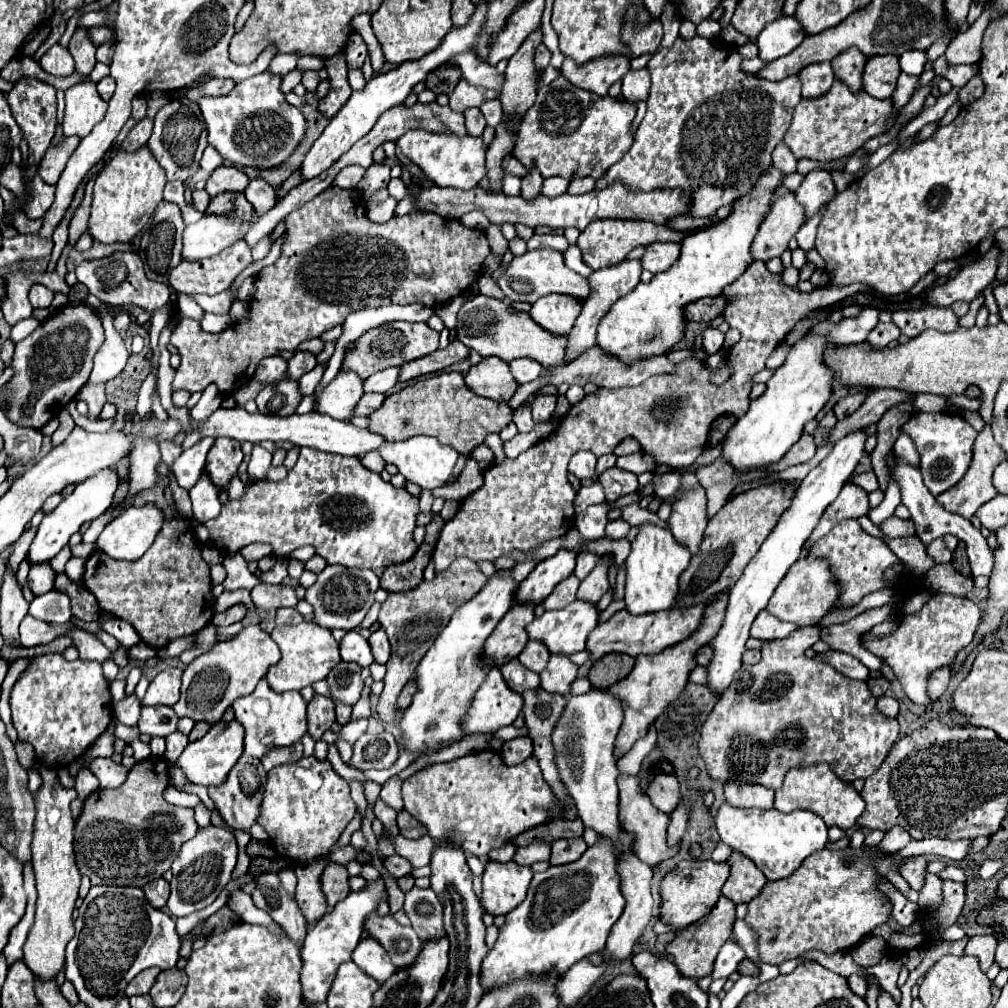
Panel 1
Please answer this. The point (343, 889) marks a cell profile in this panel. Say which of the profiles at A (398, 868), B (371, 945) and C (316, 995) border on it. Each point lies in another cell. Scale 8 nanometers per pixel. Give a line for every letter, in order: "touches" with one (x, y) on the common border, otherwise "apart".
A: apart
B: apart
C: touches (339, 901)

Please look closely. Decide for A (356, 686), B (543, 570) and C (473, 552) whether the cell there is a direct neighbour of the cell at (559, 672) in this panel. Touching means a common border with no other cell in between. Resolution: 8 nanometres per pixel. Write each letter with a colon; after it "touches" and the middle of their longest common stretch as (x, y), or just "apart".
A: apart
B: apart
C: apart

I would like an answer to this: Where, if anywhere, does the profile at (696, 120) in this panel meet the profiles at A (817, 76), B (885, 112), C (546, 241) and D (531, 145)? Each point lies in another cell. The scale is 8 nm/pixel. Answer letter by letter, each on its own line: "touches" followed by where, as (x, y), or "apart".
A: touches (800, 83)
B: touches (791, 118)
C: apart
D: touches (620, 158)

